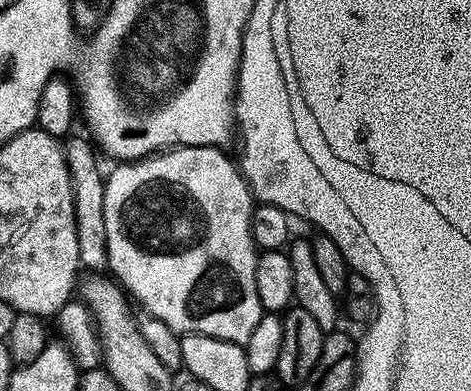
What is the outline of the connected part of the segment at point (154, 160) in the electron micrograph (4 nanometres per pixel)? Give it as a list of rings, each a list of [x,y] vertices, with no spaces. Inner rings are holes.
[[[176,146],[166,152],[156,152],[138,160],[123,160],[111,175],[105,178],[105,240],[107,241],[107,264],[116,282],[136,303],[143,302],[145,311],[157,320],[164,321],[171,330],[180,335],[204,334],[221,340],[246,344],[257,328],[257,320],[265,313],[261,300],[257,300],[257,280],[253,276],[257,247],[251,239],[251,208],[253,195],[247,188],[247,180],[240,167],[235,166],[217,146]]]

